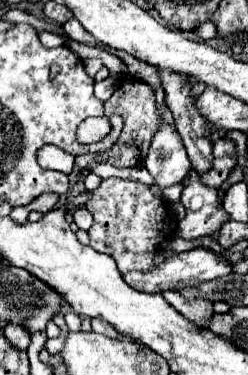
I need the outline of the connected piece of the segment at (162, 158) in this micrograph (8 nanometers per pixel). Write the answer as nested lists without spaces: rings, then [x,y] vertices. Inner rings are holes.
[[[156,88],[156,108],[158,108],[158,116],[160,116],[160,128],[152,138],[152,146],[144,160],[144,168],[156,178],[156,184],[162,188],[180,184],[192,168],[186,148],[180,140],[180,134],[162,116],[164,104],[166,104],[164,90]]]

